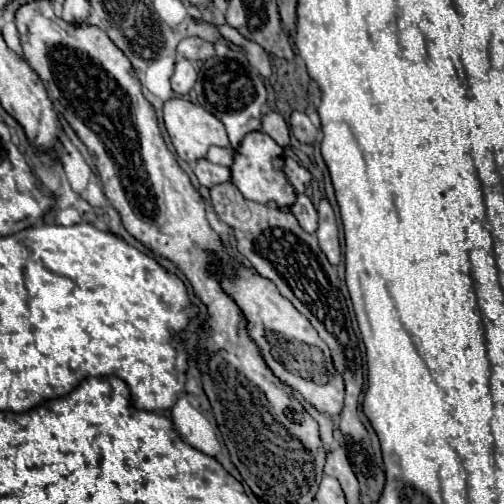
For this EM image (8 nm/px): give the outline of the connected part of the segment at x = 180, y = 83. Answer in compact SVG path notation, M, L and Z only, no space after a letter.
M176 57L176 69L174 69L174 75L172 75L172 91L176 95L186 95L194 83L196 83L196 69L194 69L194 63L190 59L184 59L184 57Z

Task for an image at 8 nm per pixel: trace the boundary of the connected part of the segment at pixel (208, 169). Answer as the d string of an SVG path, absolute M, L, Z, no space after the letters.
M198 159L198 161L192 165L192 171L194 171L194 175L198 177L200 185L204 185L204 187L214 187L214 185L224 183L224 181L230 179L228 167L214 165L214 163L210 163L208 159Z

